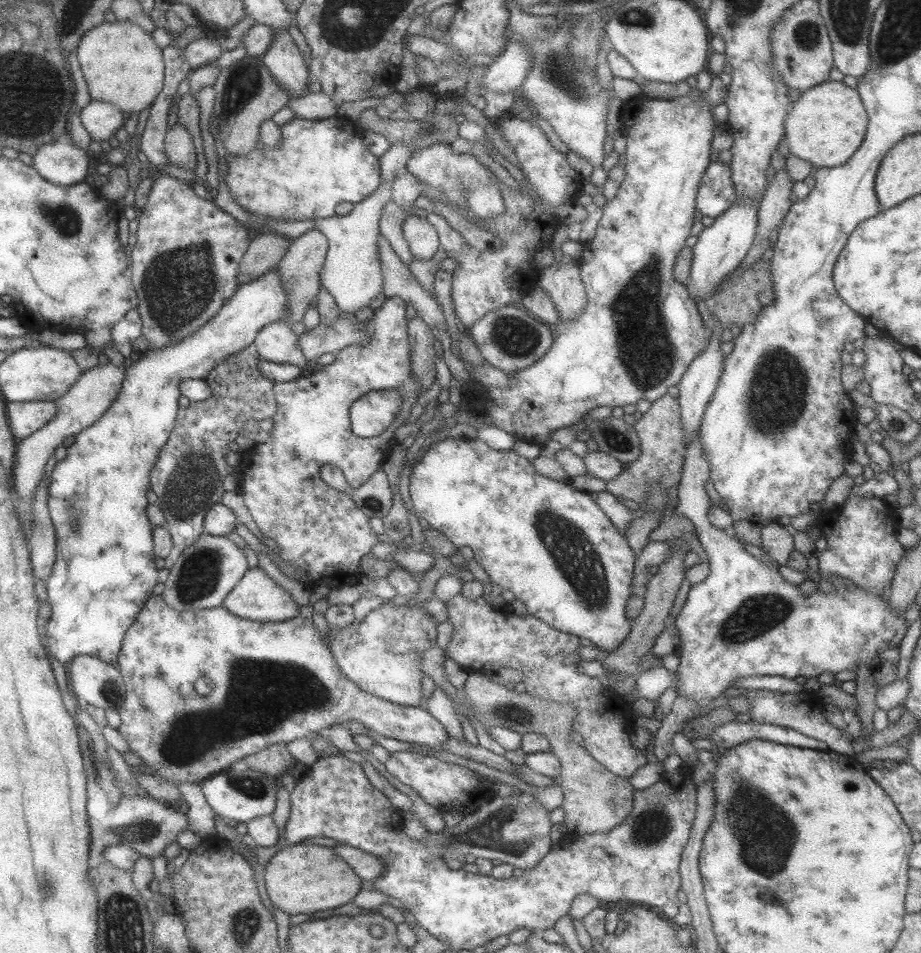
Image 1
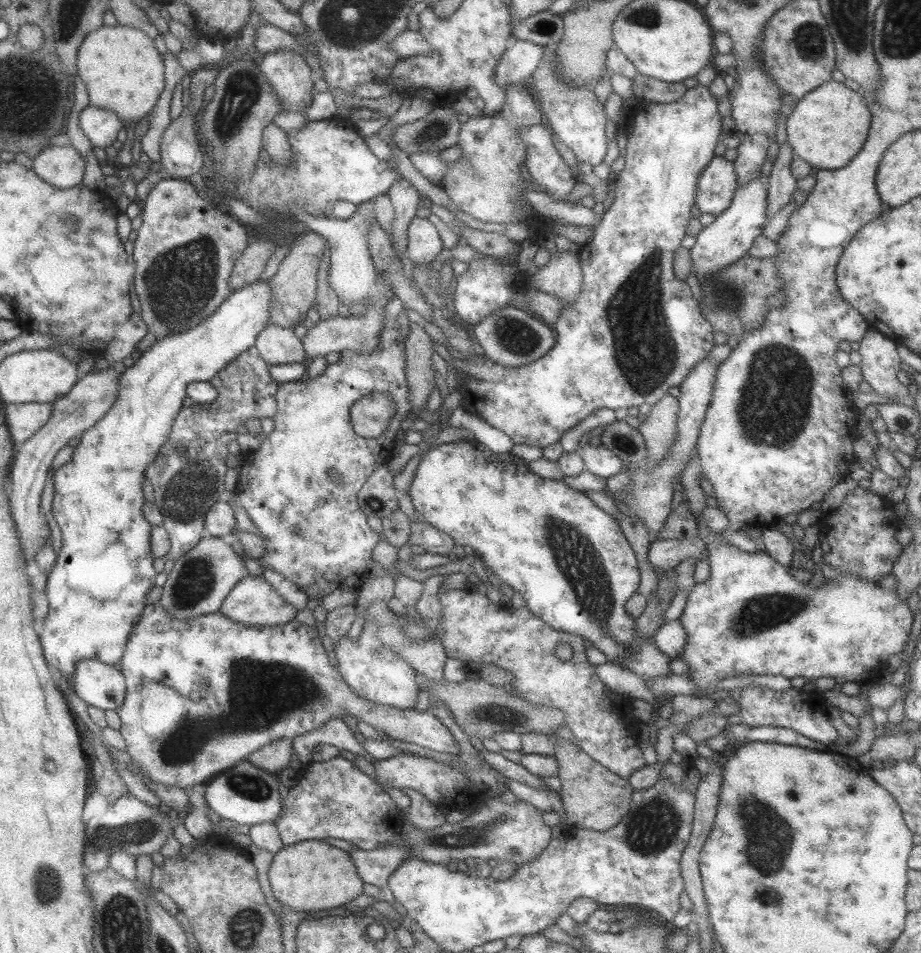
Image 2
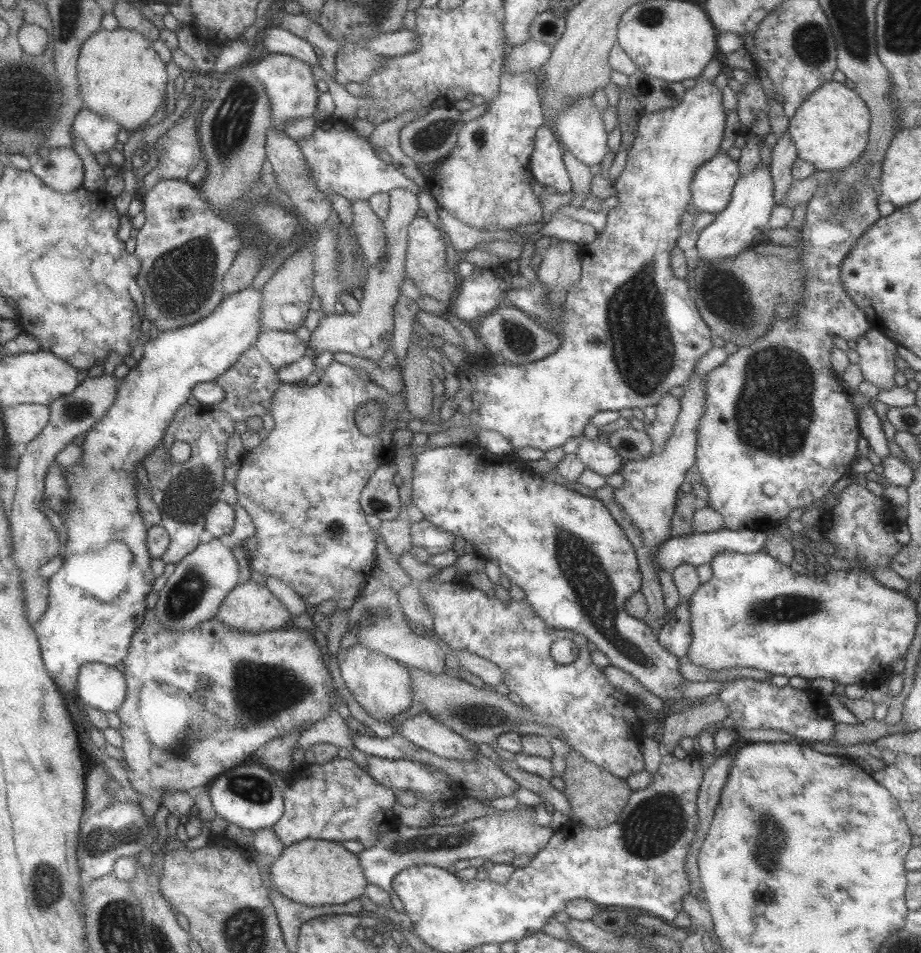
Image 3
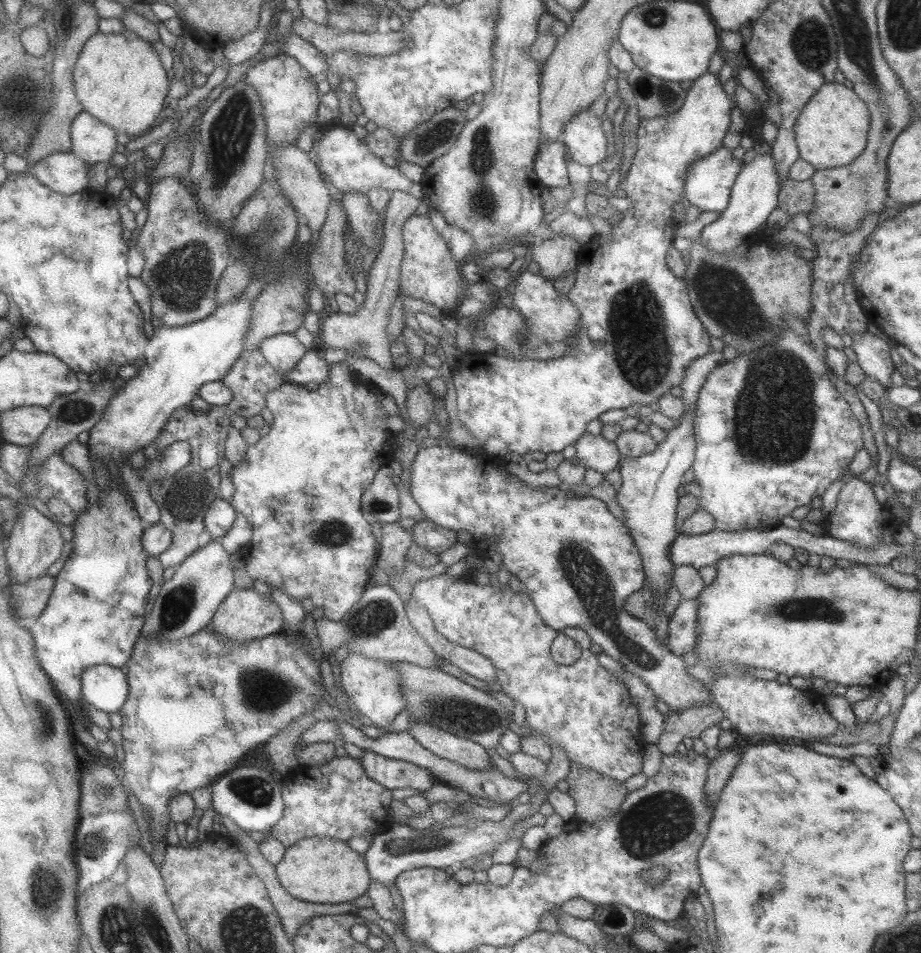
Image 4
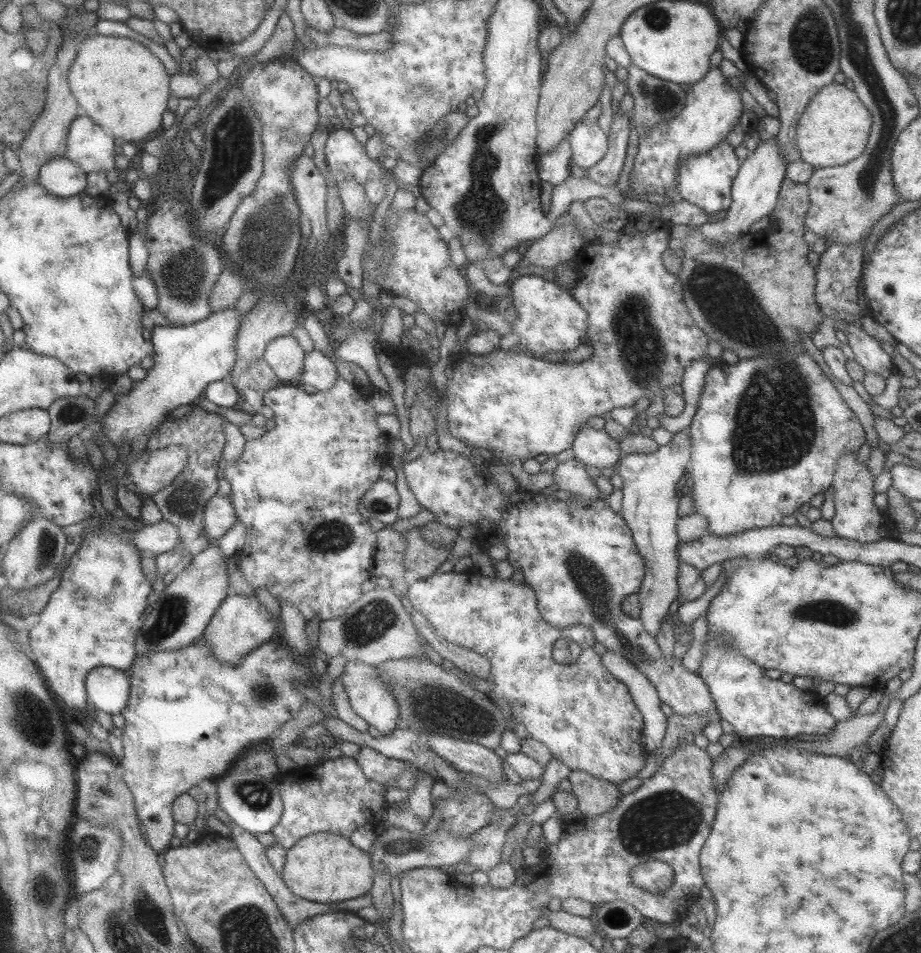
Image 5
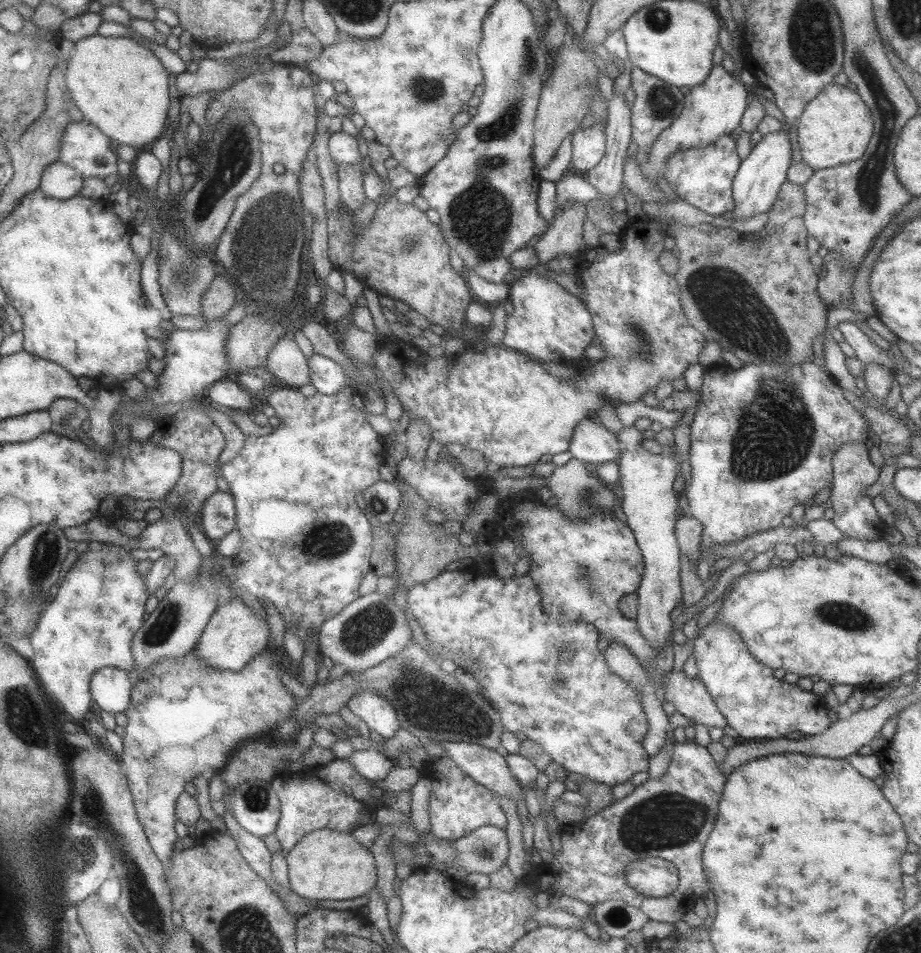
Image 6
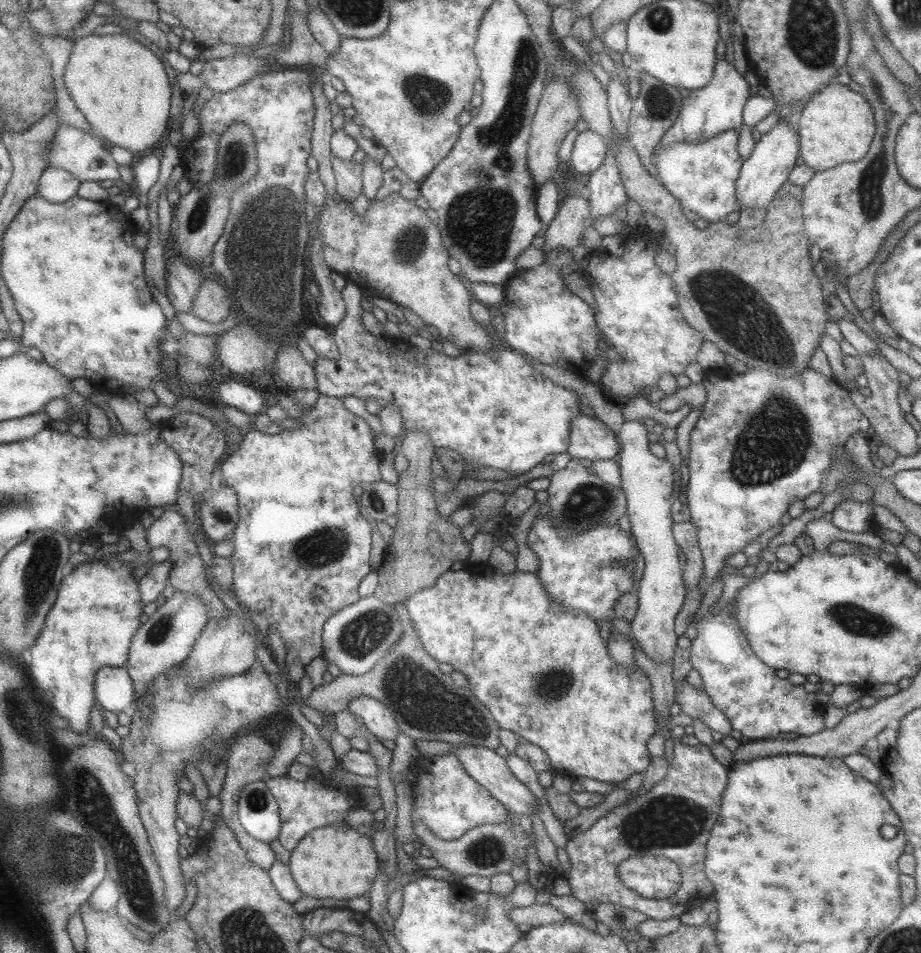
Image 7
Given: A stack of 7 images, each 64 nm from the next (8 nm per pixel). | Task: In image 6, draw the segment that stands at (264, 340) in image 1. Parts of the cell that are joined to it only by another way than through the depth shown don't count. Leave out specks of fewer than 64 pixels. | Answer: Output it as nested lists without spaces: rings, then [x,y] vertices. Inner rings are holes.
[[[289,334],[273,344],[265,366],[272,376],[289,387],[309,384],[307,361]]]

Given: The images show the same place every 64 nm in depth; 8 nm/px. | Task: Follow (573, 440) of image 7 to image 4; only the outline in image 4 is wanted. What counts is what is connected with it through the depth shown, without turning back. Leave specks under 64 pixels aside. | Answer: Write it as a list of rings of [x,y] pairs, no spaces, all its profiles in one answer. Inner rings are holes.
[[[583,433],[575,442],[576,457],[586,466],[605,474],[615,474],[623,459],[613,441],[607,441],[601,435]]]

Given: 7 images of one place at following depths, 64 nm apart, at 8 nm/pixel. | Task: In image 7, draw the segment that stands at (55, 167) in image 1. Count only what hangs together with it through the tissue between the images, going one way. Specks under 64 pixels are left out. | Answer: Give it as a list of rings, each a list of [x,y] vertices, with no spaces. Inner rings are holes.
[[[55,166],[45,167],[39,177],[36,194],[52,204],[66,202],[76,195],[79,183],[80,180],[67,170]]]

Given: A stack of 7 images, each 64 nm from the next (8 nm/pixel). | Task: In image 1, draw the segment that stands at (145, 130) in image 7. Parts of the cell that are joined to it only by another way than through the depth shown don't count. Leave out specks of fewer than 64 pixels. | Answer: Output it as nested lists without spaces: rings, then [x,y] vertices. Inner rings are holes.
[[[127,20],[101,22],[87,30],[76,48],[79,68],[93,100],[117,106],[125,118],[152,104],[163,88],[164,62],[151,34]]]

